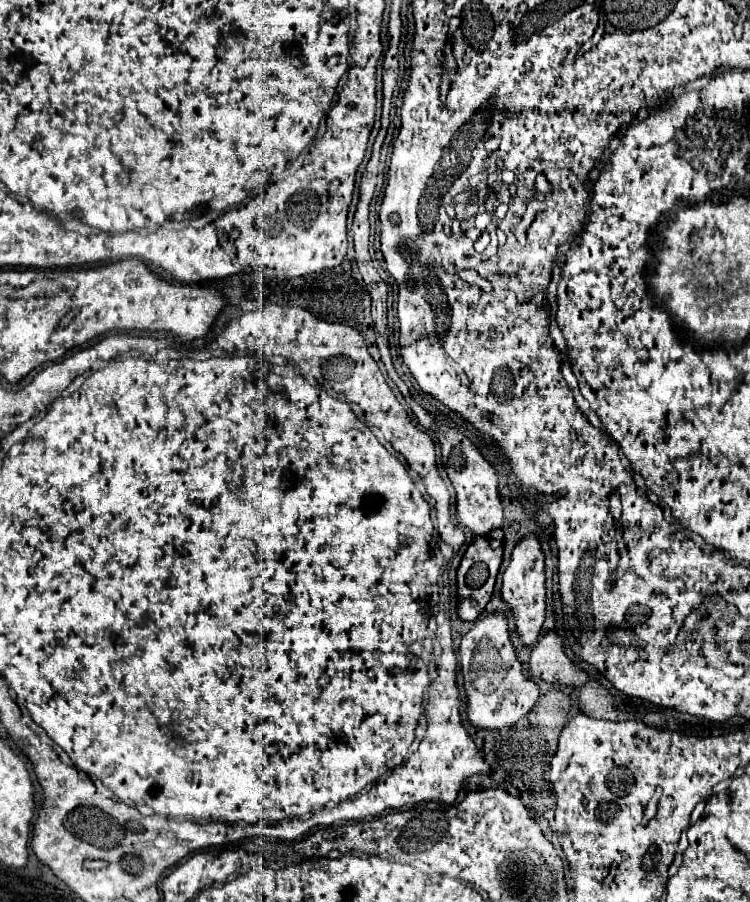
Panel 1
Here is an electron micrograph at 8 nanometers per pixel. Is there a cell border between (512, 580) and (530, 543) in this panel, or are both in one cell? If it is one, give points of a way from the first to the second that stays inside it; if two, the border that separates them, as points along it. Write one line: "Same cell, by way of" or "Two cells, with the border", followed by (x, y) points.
Same cell, by way of (521, 560)

